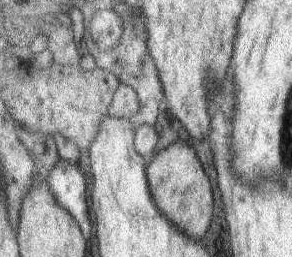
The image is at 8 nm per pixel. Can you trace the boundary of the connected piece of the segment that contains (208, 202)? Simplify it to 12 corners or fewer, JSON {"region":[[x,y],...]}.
{"region":[[181,139],[149,166],[159,208],[205,239],[215,191],[197,149]]}

